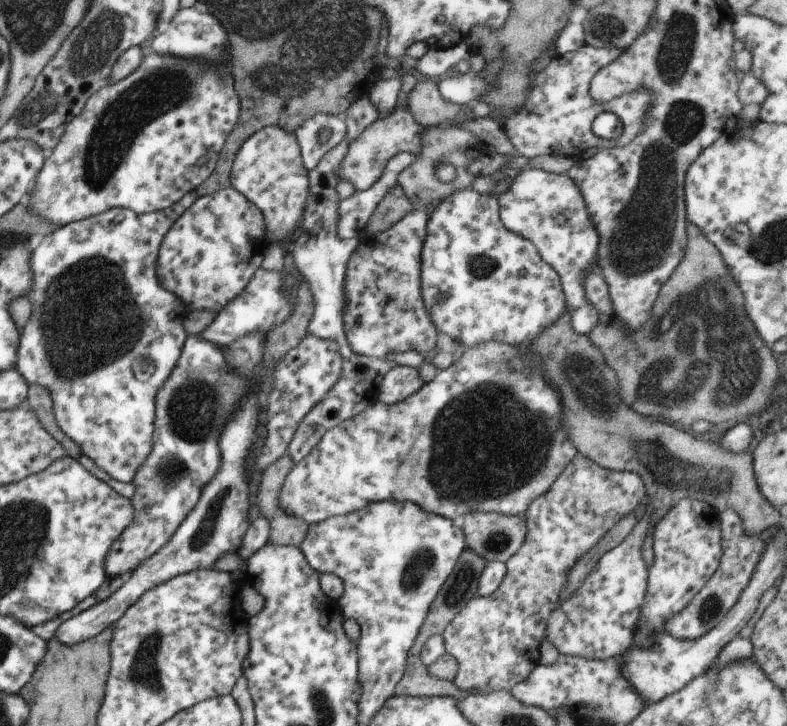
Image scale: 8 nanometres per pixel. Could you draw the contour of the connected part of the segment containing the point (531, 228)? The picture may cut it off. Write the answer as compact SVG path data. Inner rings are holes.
M526 167L517 172L509 188L497 198L501 224L531 242L542 261L557 273L566 308L571 312L572 329L577 334L587 335L598 322L598 316L595 308L584 299L582 276L596 266L598 234L586 213L577 185L566 174Z

